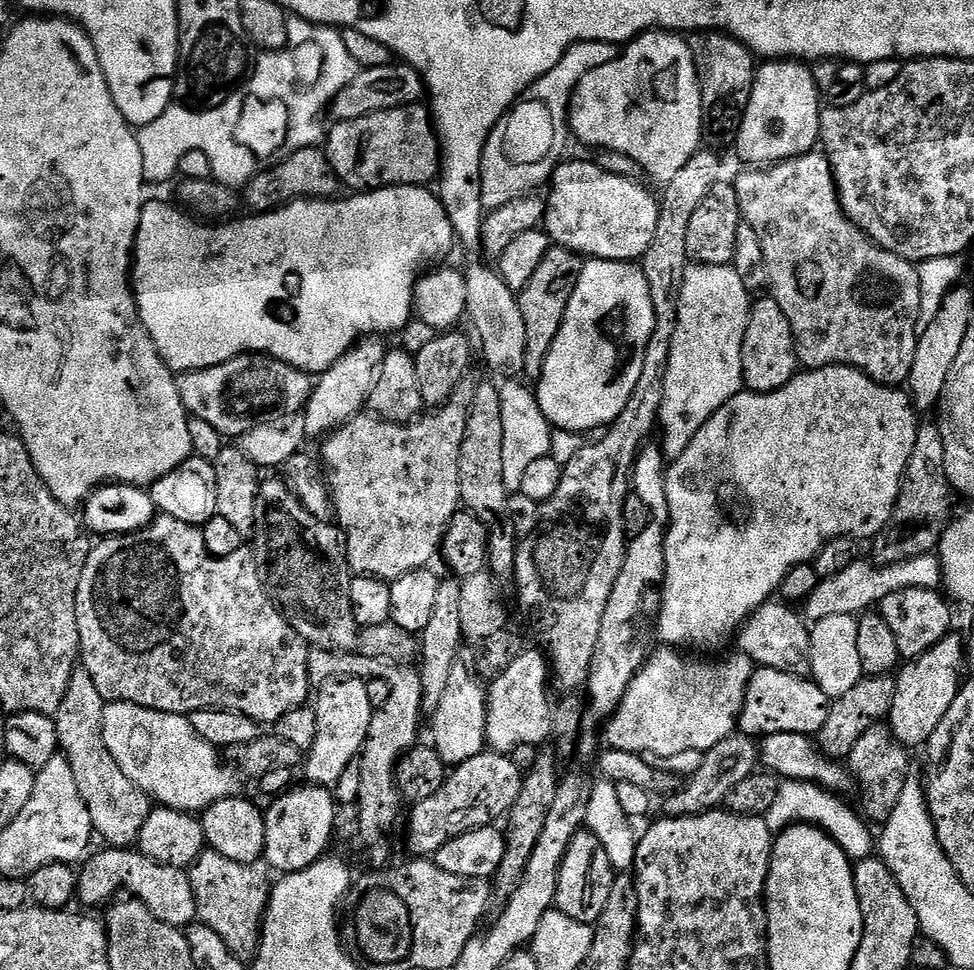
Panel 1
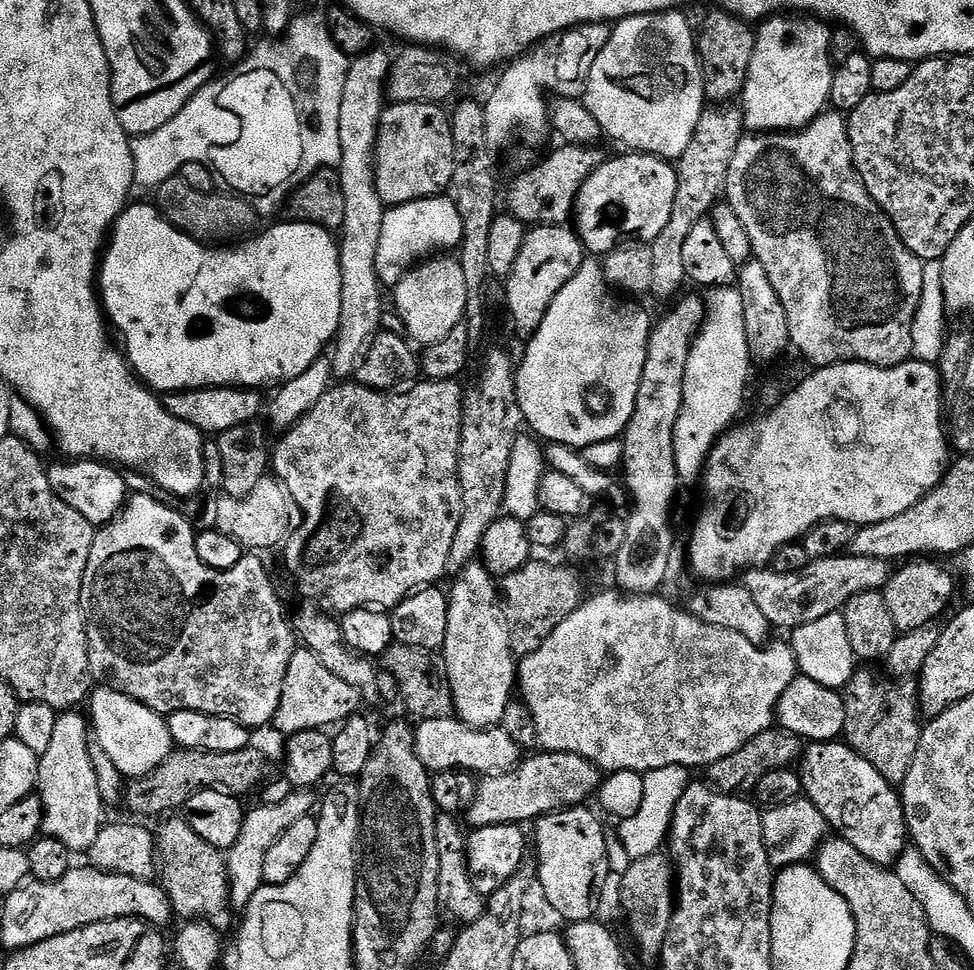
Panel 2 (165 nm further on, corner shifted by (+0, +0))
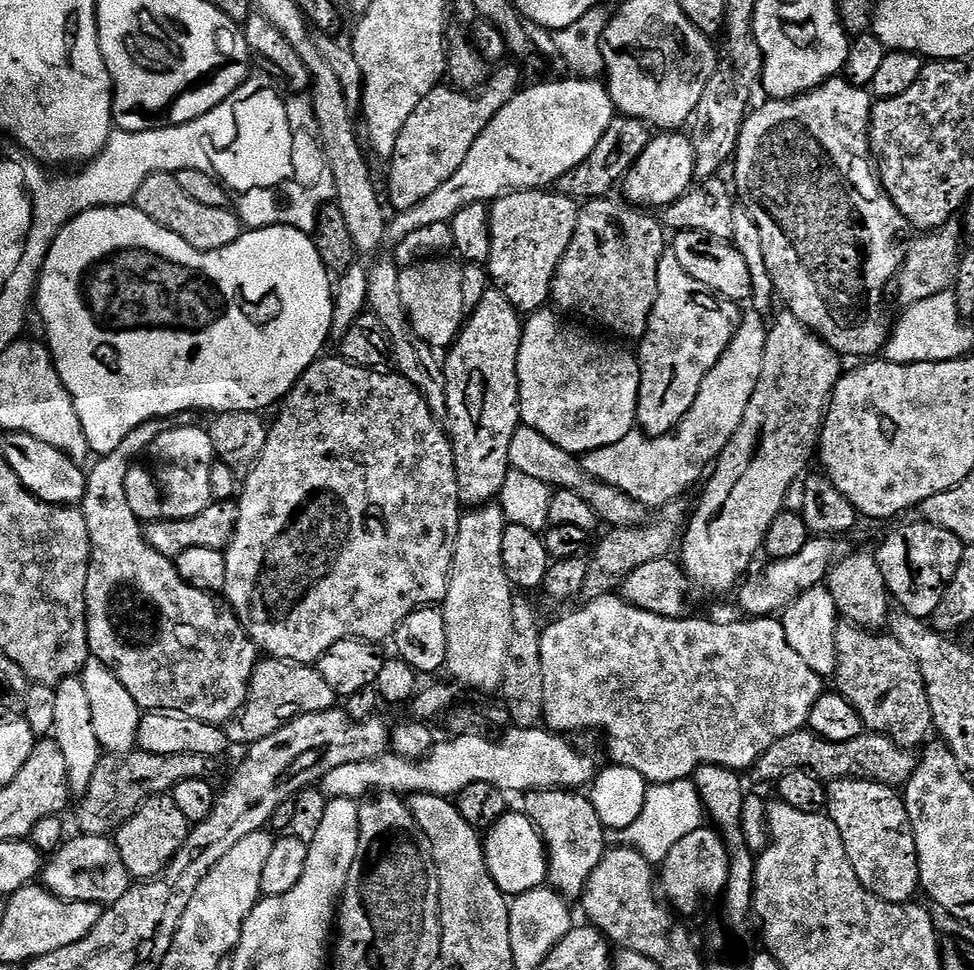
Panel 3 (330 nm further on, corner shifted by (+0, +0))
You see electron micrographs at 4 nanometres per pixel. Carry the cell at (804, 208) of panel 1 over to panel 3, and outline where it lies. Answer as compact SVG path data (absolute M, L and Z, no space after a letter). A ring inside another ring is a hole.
M837 78L835 80L827 80L822 86L818 86L814 90L810 90L806 94L796 96L792 100L773 100L771 98L765 99L765 104L761 108L753 107L749 111L747 118L744 120L742 126L742 134L738 138L738 146L736 147L736 154L734 157L734 165L736 164L736 184L734 180L734 192L738 197L739 203L743 205L752 221L758 226L758 232L762 234L762 254L766 254L766 270L770 270L770 278L776 287L777 297L782 301L784 299L783 307L794 314L794 318L802 321L807 331L821 336L834 351L840 353L841 357L848 358L848 356L864 356L860 358L872 358L877 354L883 353L884 345L887 344L890 335L890 320L888 324L888 316L884 313L884 291L889 291L890 285L895 281L898 270L904 264L904 259L908 253L908 245L910 243L910 225L908 219L903 216L898 210L898 206L894 206L894 202L885 192L883 184L880 182L877 169L874 167L873 161L870 159L870 145L868 143L868 127L870 126L870 118L872 117L872 105L874 97L867 87L852 84L847 78Z

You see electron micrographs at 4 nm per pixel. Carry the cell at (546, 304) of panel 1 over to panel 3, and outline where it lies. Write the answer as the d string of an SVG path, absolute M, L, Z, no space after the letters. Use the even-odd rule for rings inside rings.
M525 190L510 192L493 200L490 204L488 217L490 218L490 254L486 267L491 283L521 314L531 314L540 311L551 301L554 274L570 246L570 238L574 238L574 230L578 226L581 205L571 196L564 196L559 190Z

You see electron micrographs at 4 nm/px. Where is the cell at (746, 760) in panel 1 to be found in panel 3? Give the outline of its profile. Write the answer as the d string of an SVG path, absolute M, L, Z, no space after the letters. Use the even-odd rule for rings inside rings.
M801 730L794 734L786 734L786 738L778 738L762 758L758 758L750 769L750 775L762 783L771 785L780 780L786 770L802 770L807 768L819 780L876 780L889 786L903 786L914 774L918 763L915 751L900 748L890 736L883 732L865 731L858 738L850 738L850 742L830 742L817 732Z

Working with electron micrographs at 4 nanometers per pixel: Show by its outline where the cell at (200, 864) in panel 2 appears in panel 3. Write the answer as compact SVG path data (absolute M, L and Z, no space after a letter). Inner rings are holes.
M171 794L147 800L114 833L118 854L122 854L122 862L126 862L129 877L136 882L147 882L160 876L164 872L164 867L174 858L176 851L186 842L189 831L190 825L186 814L178 810L178 802L174 802Z

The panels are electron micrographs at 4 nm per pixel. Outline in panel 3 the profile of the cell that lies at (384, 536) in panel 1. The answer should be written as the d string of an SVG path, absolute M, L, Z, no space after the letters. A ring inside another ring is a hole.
M339 354L327 356L325 355L323 358L316 360L300 375L296 385L288 391L288 395L284 397L282 403L279 405L278 411L280 413L277 414L276 421L271 421L268 437L266 438L266 446L262 450L262 454L258 458L254 470L250 470L250 474L243 477L242 487L238 492L238 522L236 523L236 529L232 535L231 542L228 543L227 548L223 551L226 558L226 586L224 587L222 596L226 601L227 607L232 609L232 613L238 618L238 622L246 630L246 634L255 642L257 649L261 653L267 654L274 660L288 660L291 664L315 665L316 661L322 658L322 654L326 654L326 650L330 650L330 646L334 646L334 642L342 642L343 640L391 641L395 637L402 618L406 618L410 613L419 608L436 606L443 602L448 593L448 579L452 573L454 546L456 545L456 535L460 529L460 517L462 515L462 505L460 503L460 495L458 494L456 459L454 458L452 441L447 431L442 427L441 421L440 424L436 421L437 413L434 411L432 405L424 399L424 395L405 376L399 375L395 371L363 368L357 364L350 363L349 360L344 359Z

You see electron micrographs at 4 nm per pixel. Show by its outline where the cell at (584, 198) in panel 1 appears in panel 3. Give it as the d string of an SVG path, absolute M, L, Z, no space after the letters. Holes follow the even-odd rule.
M668 130L653 135L646 150L642 150L642 158L634 162L622 181L622 196L627 203L645 210L663 210L693 187L696 180L694 146L687 135L679 136L680 134L679 131Z

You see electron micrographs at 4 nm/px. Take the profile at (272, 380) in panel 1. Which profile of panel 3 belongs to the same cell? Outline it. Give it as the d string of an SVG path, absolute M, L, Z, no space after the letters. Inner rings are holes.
M180 412L171 418L142 422L142 426L130 430L130 434L126 434L126 438L122 438L119 446L114 450L110 450L108 456L99 457L95 461L97 464L92 469L90 467L87 469L86 475L88 481L86 482L86 494L82 501L82 511L86 518L86 530L90 530L90 546L92 547L92 561L88 564L88 577L86 578L88 651L95 659L100 660L105 666L111 668L114 675L118 678L118 682L122 682L122 686L126 686L126 690L130 690L130 698L134 698L134 702L141 710L170 712L182 716L189 716L190 718L201 720L207 724L223 726L243 708L246 702L246 698L248 697L248 683L258 663L257 646L246 634L246 630L238 622L238 618L232 613L231 608L222 606L221 601L213 593L203 592L187 584L182 578L182 574L178 574L173 557L158 554L158 550L154 550L154 546L150 546L150 542L144 537L145 525L136 517L134 510L130 510L130 502L126 502L126 470L133 467L134 462L139 461L136 459L143 452L145 455L151 449L154 438L158 438L163 432L169 432L175 428L197 427L201 423L200 420L202 420L201 413Z

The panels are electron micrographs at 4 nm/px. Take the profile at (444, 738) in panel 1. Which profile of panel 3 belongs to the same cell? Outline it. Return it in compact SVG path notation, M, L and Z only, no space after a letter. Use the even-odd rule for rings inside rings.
M493 502L483 508L465 511L456 535L448 593L442 602L448 631L446 672L457 685L492 692L504 683L506 646L512 636L514 585L502 564L504 510Z

